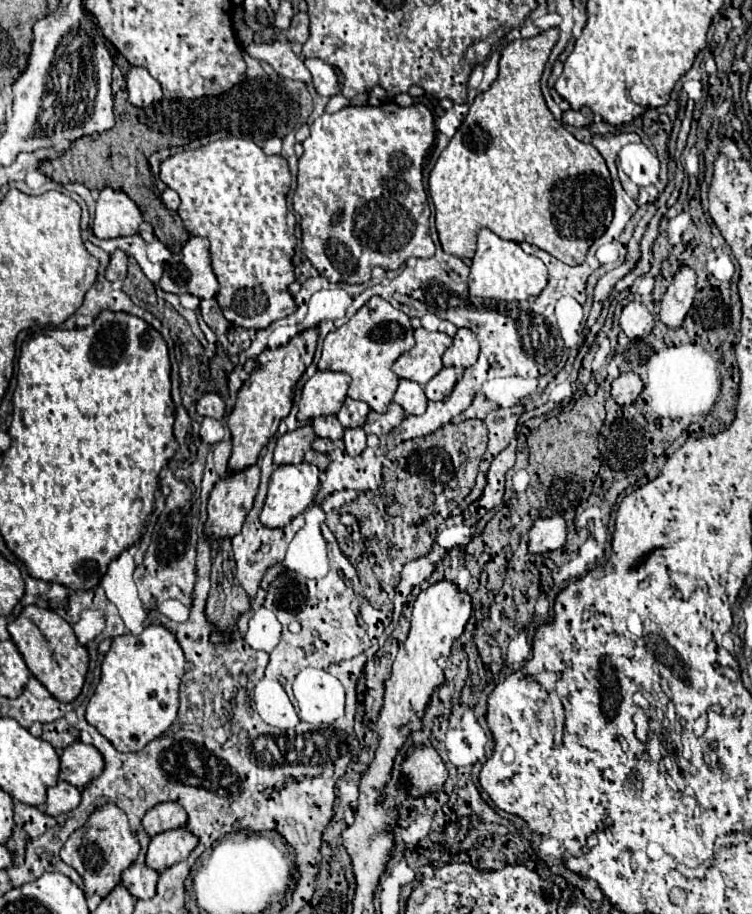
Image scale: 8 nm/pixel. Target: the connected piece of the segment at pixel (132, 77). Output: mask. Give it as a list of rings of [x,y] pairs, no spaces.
[[[132,67],[128,71],[126,93],[128,93],[128,101],[136,107],[146,107],[162,99],[160,83],[144,67]]]

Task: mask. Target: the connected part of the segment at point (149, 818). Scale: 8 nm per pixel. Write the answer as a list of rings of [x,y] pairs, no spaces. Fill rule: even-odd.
[[[168,801],[168,803],[158,803],[154,805],[142,819],[142,825],[146,829],[146,833],[150,837],[154,837],[156,833],[162,833],[162,831],[168,831],[168,829],[174,829],[174,827],[184,827],[186,825],[186,811],[174,803],[174,801]]]

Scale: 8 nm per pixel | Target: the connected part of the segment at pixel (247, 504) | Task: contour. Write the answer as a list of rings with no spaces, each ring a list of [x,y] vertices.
[[[250,465],[242,471],[226,473],[224,477],[220,477],[216,481],[216,485],[210,493],[210,499],[208,499],[208,521],[206,521],[206,531],[210,531],[212,539],[226,539],[226,537],[234,537],[236,533],[240,533],[244,517],[252,509],[252,501],[258,491],[258,483],[260,483],[258,465]]]

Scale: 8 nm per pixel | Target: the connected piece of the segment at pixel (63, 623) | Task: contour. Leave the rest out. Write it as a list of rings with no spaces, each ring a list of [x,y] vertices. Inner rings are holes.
[[[28,605],[12,623],[8,623],[8,633],[24,657],[30,673],[52,693],[52,697],[62,703],[70,703],[78,697],[88,671],[88,653],[86,647],[78,645],[74,629],[66,619],[58,617],[52,609]]]

